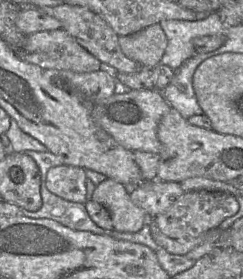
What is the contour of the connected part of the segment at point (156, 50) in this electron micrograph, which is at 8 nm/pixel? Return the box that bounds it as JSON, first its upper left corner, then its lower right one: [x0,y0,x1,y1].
[118,23,168,69]

